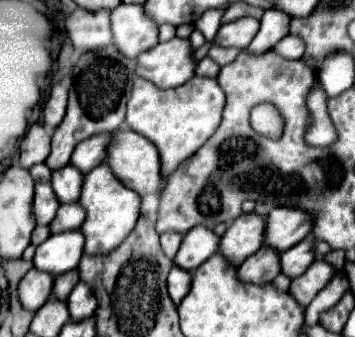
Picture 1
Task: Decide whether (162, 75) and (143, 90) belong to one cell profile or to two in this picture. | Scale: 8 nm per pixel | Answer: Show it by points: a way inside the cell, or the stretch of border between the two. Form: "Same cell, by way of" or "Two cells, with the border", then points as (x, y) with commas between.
Two cells, with the border (135, 77), (140, 77), (144, 80), (149, 80), (156, 88), (170, 89), (182, 86), (182, 84), (185, 84), (188, 80), (191, 80), (195, 75)

